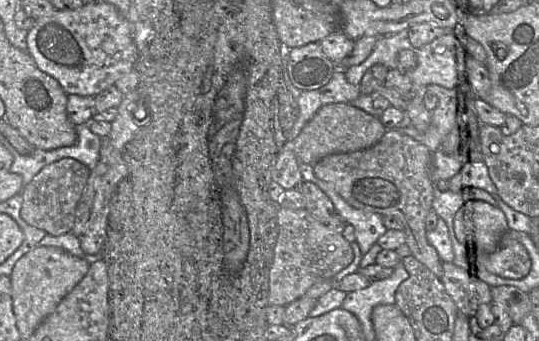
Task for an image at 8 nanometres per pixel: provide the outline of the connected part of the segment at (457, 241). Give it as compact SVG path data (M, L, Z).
M469 201L465 203L455 213L452 227L448 227L452 247L455 250L455 259L453 263L466 271L478 271L469 263L467 253L494 252L501 238L508 231L509 228L506 216L499 207L495 207L484 201Z

